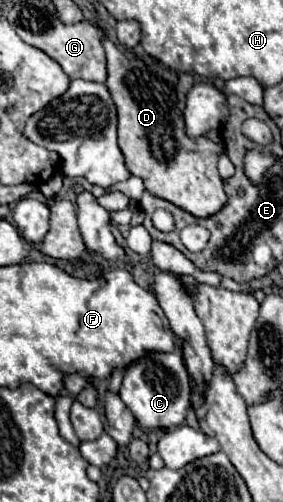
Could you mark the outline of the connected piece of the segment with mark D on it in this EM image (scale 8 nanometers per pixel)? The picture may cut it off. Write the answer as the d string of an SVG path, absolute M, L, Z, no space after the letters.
M103 34L103 48L107 54L107 88L111 92L119 116L119 148L125 156L129 172L133 176L139 176L145 182L145 188L153 196L169 200L197 218L207 218L211 214L217 214L227 202L227 196L223 192L223 180L217 172L217 154L221 152L223 144L215 144L205 136L189 138L185 134L183 110L187 98L185 92L177 88L179 76L167 66L161 64L149 66L141 58L127 58L105 34Z

